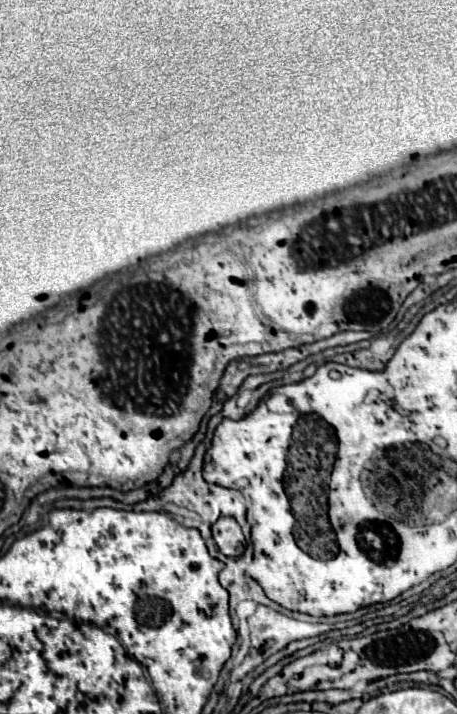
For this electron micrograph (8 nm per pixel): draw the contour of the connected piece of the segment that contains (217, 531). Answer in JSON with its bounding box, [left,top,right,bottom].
[213,518,245,556]

